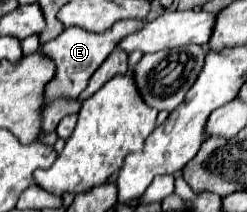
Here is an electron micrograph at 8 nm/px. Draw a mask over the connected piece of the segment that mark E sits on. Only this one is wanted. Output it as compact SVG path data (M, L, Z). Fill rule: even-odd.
M124 19L124 21L114 23L104 33L90 33L86 29L80 29L80 27L68 27L54 41L46 43L42 47L42 51L56 63L56 77L46 85L46 99L48 101L54 101L58 97L76 99L86 89L90 77L100 67L100 63L104 63L104 59L116 49L116 45L124 37L132 35L134 31L140 31L142 23L144 23L144 19Z

